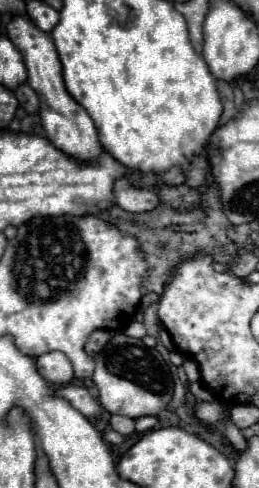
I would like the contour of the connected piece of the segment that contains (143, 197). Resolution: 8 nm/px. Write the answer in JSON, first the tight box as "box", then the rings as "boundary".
{"box":[115,178,161,212],"boundary":[[[125,178],[117,180],[115,198],[117,198],[117,206],[121,206],[127,212],[151,212],[161,204],[161,198],[155,190],[135,188]]]}

